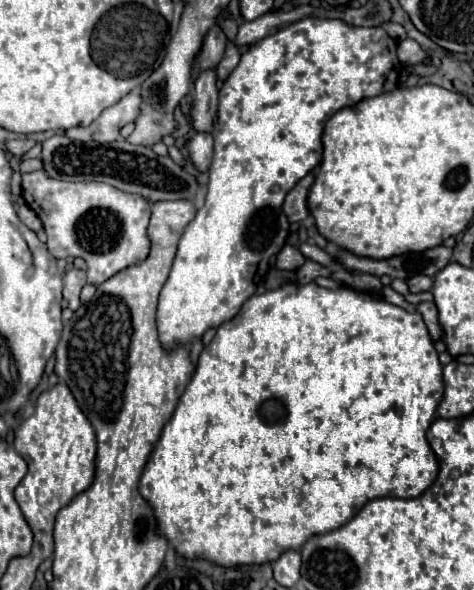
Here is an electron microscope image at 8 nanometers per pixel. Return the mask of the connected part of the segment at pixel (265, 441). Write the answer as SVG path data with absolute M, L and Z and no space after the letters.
M289 282L277 290L271 290L271 292L265 292L261 296L251 296L241 312L231 320L231 322L225 322L223 326L217 328L217 334L215 338L211 340L209 346L203 348L201 356L199 356L199 362L197 362L197 368L195 368L195 374L191 378L191 382L187 384L183 396L179 398L179 404L171 416L171 420L165 424L163 432L161 432L161 438L159 442L155 444L153 452L151 452L151 458L143 470L143 476L139 480L139 492L141 496L149 502L149 506L153 508L153 514L155 514L155 520L157 520L157 534L171 540L177 554L181 554L183 558L189 558L193 560L195 556L197 558L205 558L217 566L225 566L225 568L233 568L233 566L241 566L241 564L267 564L267 562L273 562L277 560L283 552L287 550L299 550L305 540L309 540L313 534L325 534L325 532L331 532L335 528L339 528L341 524L347 524L367 502L375 500L375 498L419 498L431 484L433 480L437 478L437 472L439 472L439 464L437 464L437 456L435 452L431 450L425 434L431 426L431 422L435 420L437 416L437 404L443 396L443 368L439 364L439 356L435 352L435 346L433 346L433 340L421 320L421 316L417 312L407 312L399 306L393 306L389 302L383 302L379 300L377 296L373 294L367 294L367 292L357 292L357 290L351 290L351 288L339 288L339 290L327 290L327 288L319 288L317 284L297 284L297 282Z

